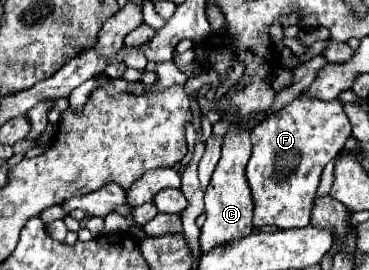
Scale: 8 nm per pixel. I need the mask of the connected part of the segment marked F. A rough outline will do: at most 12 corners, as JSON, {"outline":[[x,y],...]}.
{"outline":[[300,93],[252,129],[254,227],[310,225],[350,137],[338,101]]}

